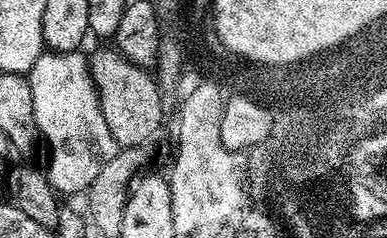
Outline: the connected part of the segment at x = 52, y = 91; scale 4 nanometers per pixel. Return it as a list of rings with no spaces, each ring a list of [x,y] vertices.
[[[43,51],[28,73],[36,128],[43,140],[45,138],[50,144],[52,160],[49,166],[46,166],[47,180],[56,192],[64,196],[78,193],[81,195],[89,191],[101,168],[107,162],[112,162],[112,158],[120,150],[120,145],[112,138],[112,130],[108,130],[108,122],[104,122],[104,114],[98,105],[98,92],[90,78],[88,60],[82,55],[81,51]]]

